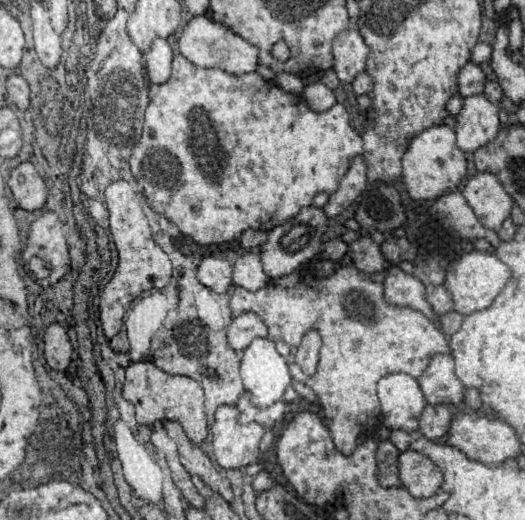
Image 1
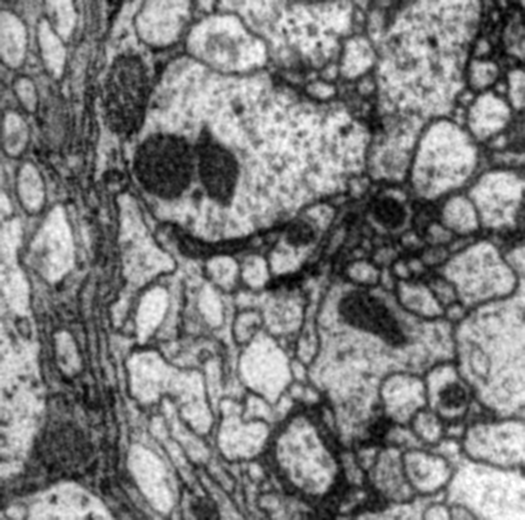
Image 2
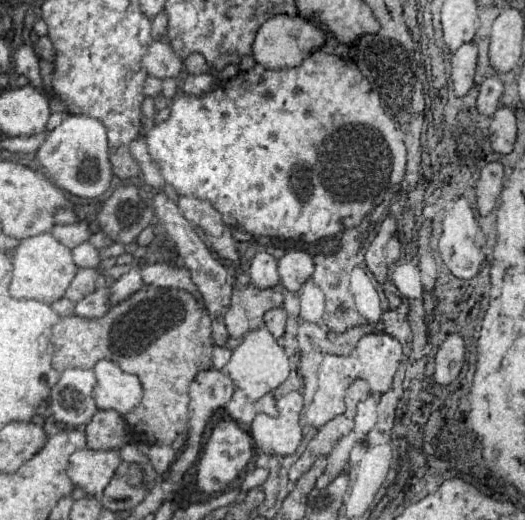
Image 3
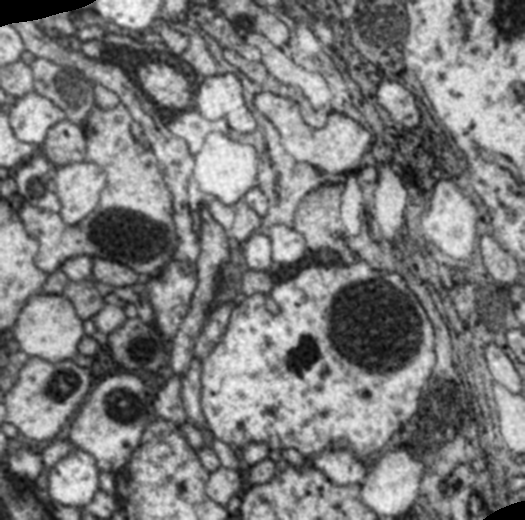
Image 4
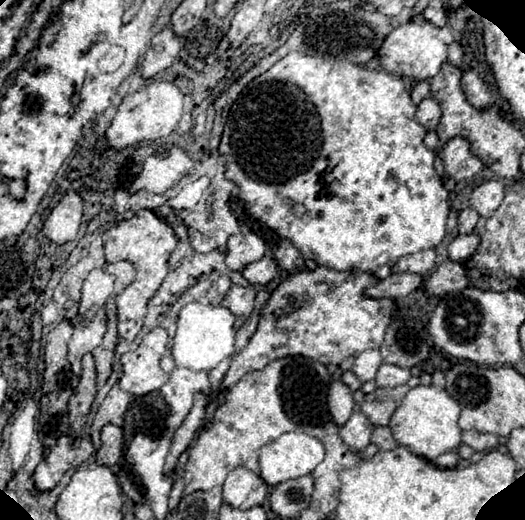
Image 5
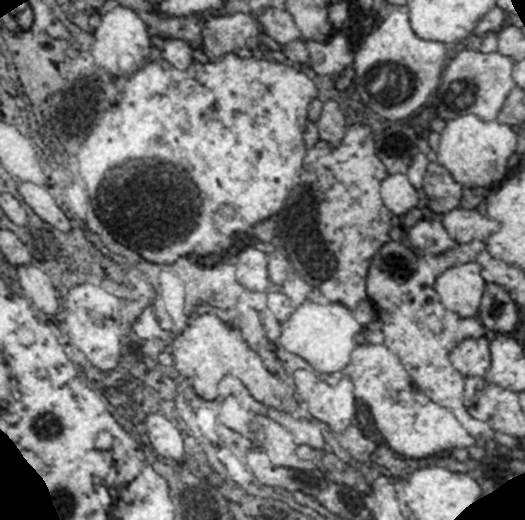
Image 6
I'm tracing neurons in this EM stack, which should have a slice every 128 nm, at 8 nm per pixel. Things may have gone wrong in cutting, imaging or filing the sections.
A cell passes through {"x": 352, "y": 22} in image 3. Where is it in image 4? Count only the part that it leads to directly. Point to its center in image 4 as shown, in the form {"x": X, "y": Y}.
{"x": 390, "y": 489}

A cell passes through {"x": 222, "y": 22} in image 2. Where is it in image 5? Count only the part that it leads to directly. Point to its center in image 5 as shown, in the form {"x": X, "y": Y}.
{"x": 421, "y": 90}

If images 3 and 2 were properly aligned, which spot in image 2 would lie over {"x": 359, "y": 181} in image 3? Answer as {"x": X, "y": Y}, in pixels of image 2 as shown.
{"x": 165, "y": 181}

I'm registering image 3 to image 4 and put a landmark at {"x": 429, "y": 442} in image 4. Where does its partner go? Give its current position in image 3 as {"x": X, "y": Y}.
{"x": 363, "y": 35}

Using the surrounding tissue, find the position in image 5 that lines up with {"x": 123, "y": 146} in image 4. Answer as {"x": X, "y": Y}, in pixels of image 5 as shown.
{"x": 223, "y": 436}

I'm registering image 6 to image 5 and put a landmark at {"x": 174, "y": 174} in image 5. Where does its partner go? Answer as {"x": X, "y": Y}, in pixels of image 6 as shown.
{"x": 153, "y": 316}

